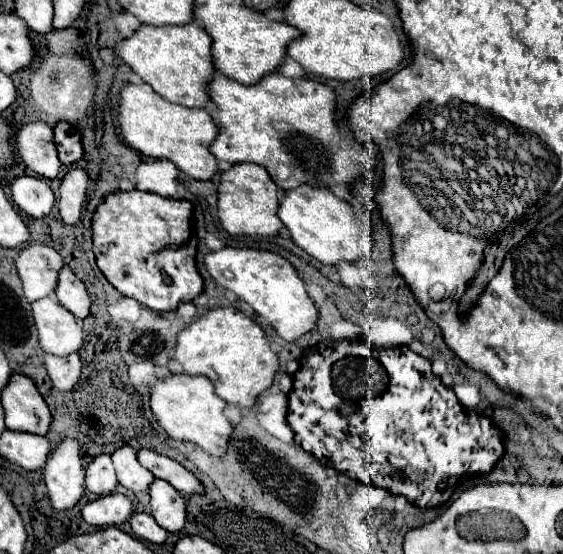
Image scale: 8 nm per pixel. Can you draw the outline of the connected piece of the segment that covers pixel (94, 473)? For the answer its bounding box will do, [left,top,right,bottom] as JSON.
[86,455,118,495]

